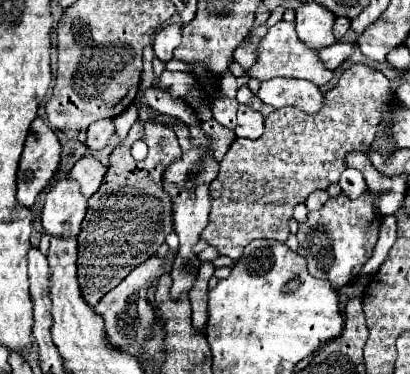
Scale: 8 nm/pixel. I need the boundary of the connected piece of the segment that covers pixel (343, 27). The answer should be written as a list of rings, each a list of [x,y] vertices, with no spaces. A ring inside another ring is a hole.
[[[337,18],[335,24],[333,24],[333,36],[337,40],[343,40],[347,36],[347,32],[349,32],[349,24],[351,24],[349,18]]]

